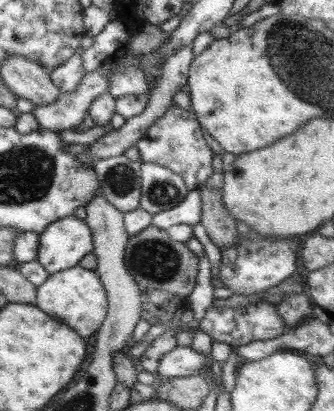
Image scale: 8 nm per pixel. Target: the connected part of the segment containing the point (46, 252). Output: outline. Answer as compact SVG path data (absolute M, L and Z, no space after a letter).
M72 215L49 224L39 235L39 242L36 261L49 274L79 265L94 250L90 227Z

